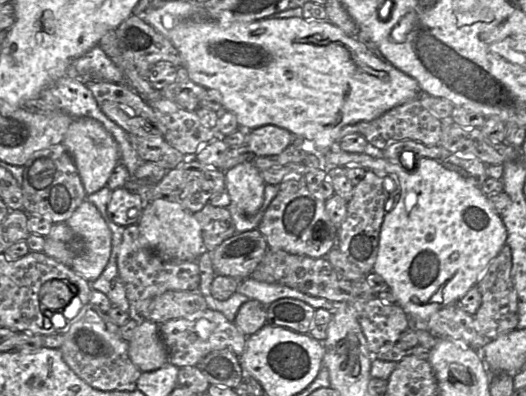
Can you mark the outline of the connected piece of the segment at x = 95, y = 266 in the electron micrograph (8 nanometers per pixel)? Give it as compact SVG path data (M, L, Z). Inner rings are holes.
M85 200L66 221L80 239L79 253L71 268L90 283L96 280L108 264L112 249L112 234L97 207Z

